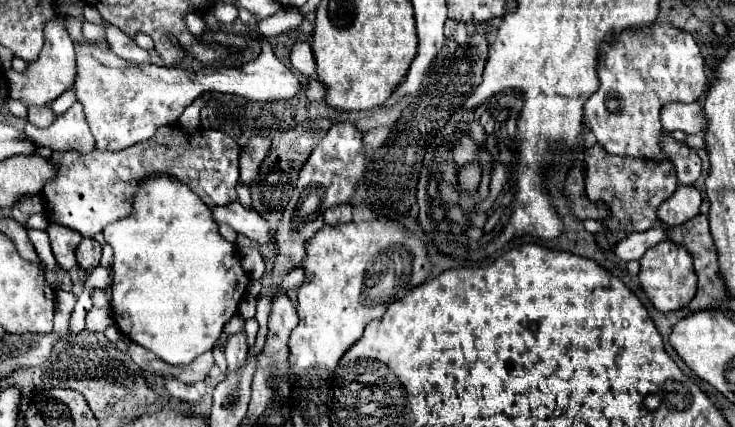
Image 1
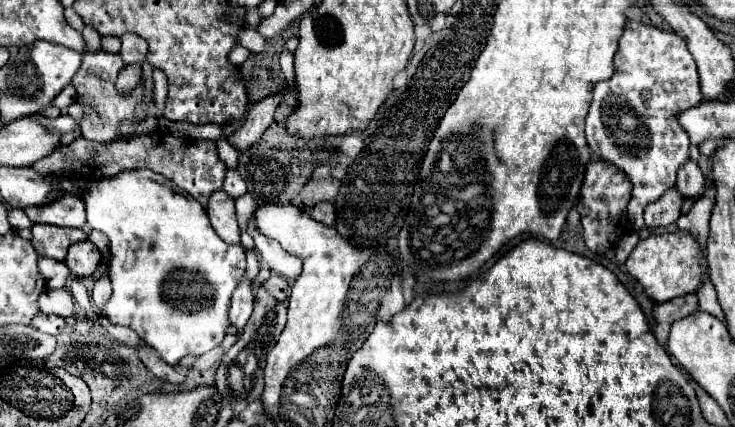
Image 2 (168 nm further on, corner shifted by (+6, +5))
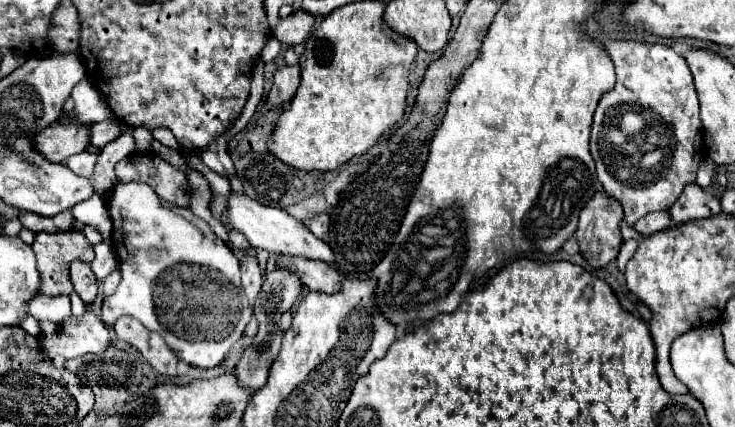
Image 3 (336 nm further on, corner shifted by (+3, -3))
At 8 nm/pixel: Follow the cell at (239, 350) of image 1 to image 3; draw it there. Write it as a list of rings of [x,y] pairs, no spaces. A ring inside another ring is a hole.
[[[255,257],[241,259],[241,283],[243,283],[245,295],[249,299],[249,305],[253,307],[253,303],[261,291],[261,285],[263,285],[263,277],[261,277],[261,271],[257,267]]]

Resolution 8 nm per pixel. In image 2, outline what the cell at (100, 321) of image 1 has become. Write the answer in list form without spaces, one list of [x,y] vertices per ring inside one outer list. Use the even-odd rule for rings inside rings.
[[[48,289],[48,291],[40,293],[38,307],[42,313],[54,313],[64,319],[70,319],[74,315],[72,295],[66,289]]]

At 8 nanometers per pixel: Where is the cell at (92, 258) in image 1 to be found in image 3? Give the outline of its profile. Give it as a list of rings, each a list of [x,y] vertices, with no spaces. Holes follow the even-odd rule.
[[[73,261],[71,263],[71,281],[73,281],[73,287],[75,287],[77,295],[85,303],[91,303],[95,299],[97,279],[95,279],[95,273],[93,273],[91,265],[87,265],[83,261]]]

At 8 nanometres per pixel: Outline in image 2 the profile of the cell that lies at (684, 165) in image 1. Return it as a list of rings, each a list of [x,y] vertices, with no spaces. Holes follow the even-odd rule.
[[[688,161],[688,163],[684,163],[684,167],[680,167],[678,179],[676,179],[676,189],[680,191],[680,195],[684,199],[696,199],[702,195],[704,177],[702,177],[700,167],[694,161]]]

